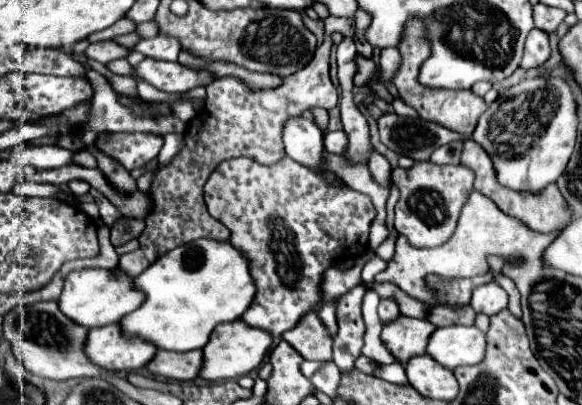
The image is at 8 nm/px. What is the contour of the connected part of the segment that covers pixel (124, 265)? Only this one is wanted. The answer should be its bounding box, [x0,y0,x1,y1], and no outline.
[120,19,354,277]

